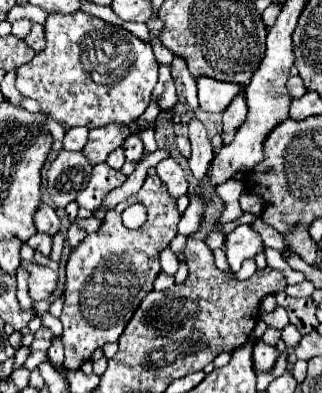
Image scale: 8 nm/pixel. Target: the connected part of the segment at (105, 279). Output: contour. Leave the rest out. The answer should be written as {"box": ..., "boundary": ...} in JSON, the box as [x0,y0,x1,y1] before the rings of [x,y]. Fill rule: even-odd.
{"box":[59,175,181,369],"boundary":[[[157,175],[147,177],[135,195],[107,211],[101,227],[89,233],[71,251],[67,261],[65,303],[59,317],[63,323],[65,369],[79,369],[91,359],[95,349],[115,343],[121,337],[141,299],[153,291],[153,281],[159,273],[159,253],[167,249],[177,235],[179,219],[181,215],[177,213],[175,199],[167,193],[161,179]],[[135,203],[147,209],[147,221],[139,229],[127,229],[121,221],[121,213]]]}

